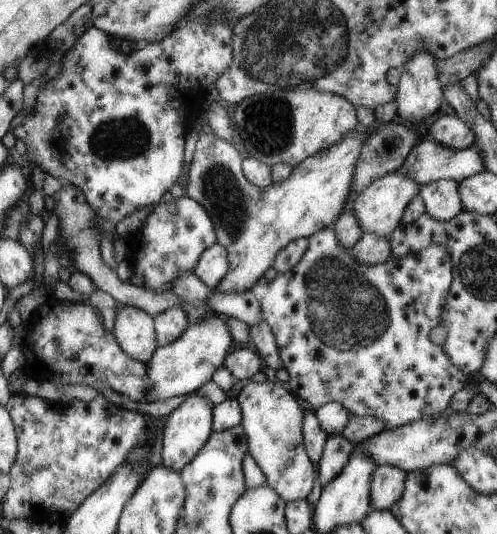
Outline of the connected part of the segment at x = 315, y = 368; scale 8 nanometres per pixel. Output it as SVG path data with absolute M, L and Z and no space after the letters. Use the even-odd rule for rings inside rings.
M332 226L312 233L307 241L307 251L303 253L299 263L295 267L287 269L285 273L276 273L273 280L267 283L265 295L259 302L261 318L274 335L275 345L282 363L281 367L288 373L288 382L285 383L285 386L289 392L302 404L313 410L320 405L334 401L346 409L350 415L376 417L377 421L381 421L385 425L385 430L395 429L395 427L405 425L410 421L425 420L445 412L448 409L451 395L467 386L467 375L461 373L457 366L447 359L439 345L429 341L429 331L439 323L439 313L441 313L441 307L443 307L443 301L445 301L445 295L447 295L447 289L449 289L452 280L452 263L447 249L443 245L431 244L417 253L406 253L405 257L390 256L383 263L377 265L359 265L349 255L348 248L343 247L336 240Z

